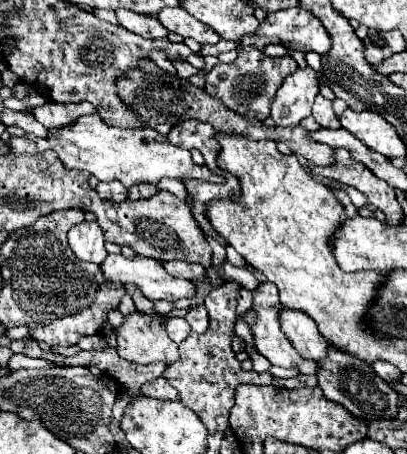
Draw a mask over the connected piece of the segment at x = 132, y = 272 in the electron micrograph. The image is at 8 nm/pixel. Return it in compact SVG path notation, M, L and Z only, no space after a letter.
M108 255L102 263L102 275L110 281L138 285L150 301L178 301L182 297L192 299L196 295L194 281L168 275L162 263L148 257L126 259L124 255Z

